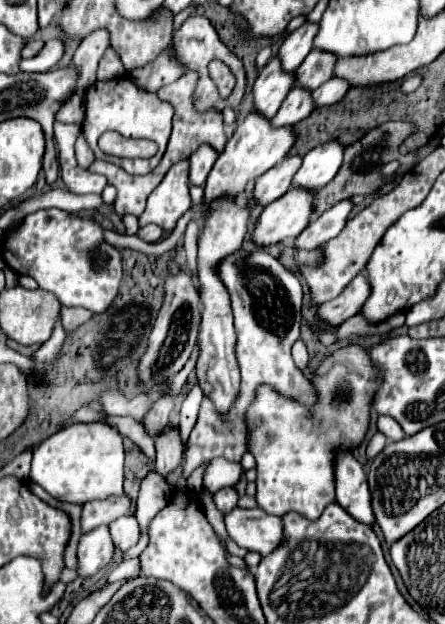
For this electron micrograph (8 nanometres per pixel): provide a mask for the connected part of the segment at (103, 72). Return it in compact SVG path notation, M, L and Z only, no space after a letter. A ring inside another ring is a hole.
M108 48L104 52L104 58L100 60L98 64L98 80L106 80L106 78L118 78L118 76L124 76L126 70L120 62L120 58L116 56L116 52L112 48Z

